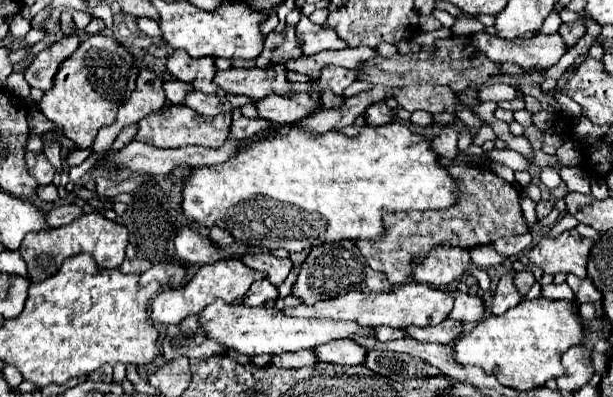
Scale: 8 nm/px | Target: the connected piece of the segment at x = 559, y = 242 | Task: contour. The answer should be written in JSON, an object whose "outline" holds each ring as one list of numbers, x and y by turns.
{"outline":[[564,231,558,237,542,235,536,247,532,247,518,261,522,265,536,265,544,275,574,273,586,277,586,261,592,249,592,239,584,239,572,231]]}

